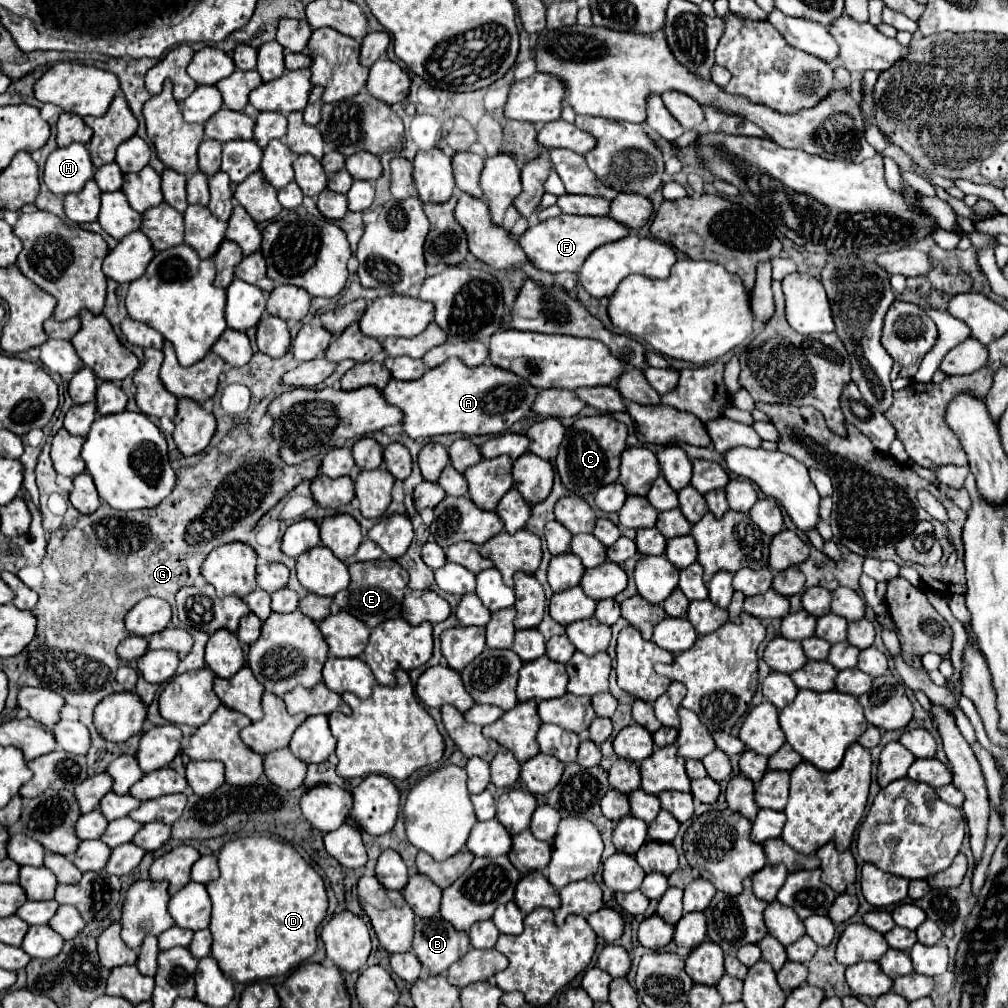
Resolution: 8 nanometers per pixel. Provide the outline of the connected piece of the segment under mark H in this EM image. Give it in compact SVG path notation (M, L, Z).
M69 144L55 148L45 164L43 180L53 194L79 192L93 176L91 156L85 144Z

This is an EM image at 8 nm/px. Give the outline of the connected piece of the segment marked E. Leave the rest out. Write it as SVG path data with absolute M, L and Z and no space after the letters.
M383 558L375 562L351 562L347 568L351 574L351 582L343 592L337 592L333 596L333 602L341 610L363 620L369 628L375 628L383 620L401 616L401 602L403 602L407 580L409 580L409 574L407 570L403 570L403 566L399 566L391 558Z

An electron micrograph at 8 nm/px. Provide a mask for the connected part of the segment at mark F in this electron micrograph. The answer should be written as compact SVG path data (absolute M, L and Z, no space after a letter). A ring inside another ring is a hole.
M561 214L559 218L549 218L539 222L537 226L529 228L521 238L519 244L525 250L527 258L545 272L575 272L583 266L587 256L609 242L617 242L631 234L631 228L611 220L609 216L569 216Z

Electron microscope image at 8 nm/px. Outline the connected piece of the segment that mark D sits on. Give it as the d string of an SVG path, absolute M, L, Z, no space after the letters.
M237 838L219 854L221 876L207 884L213 916L211 956L231 980L249 984L297 968L317 948L317 926L327 916L323 878L287 842Z

